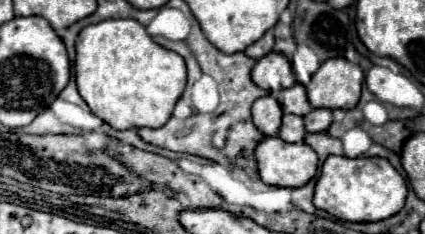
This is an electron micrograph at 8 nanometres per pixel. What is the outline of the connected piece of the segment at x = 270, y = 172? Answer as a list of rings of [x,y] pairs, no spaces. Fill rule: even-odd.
[[[264,137],[256,147],[256,163],[260,177],[266,185],[276,187],[302,187],[318,171],[318,157],[306,143],[286,143],[280,137]]]

